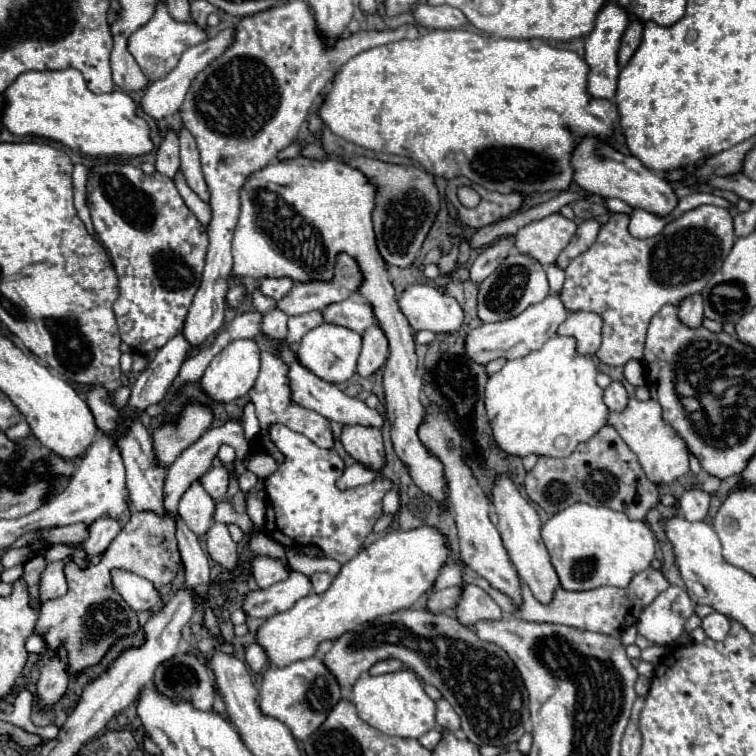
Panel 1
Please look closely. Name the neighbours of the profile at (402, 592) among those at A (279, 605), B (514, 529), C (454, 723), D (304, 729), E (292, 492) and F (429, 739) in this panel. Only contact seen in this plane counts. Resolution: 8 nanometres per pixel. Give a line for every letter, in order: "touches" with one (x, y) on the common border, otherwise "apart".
A: touches (289, 607)
B: apart
C: apart
D: touches (292, 662)
E: touches (355, 555)
F: apart

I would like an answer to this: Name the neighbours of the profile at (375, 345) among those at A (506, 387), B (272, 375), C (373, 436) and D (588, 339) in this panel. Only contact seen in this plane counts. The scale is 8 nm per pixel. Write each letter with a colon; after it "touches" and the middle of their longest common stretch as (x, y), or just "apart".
A: apart
B: apart
C: apart
D: apart

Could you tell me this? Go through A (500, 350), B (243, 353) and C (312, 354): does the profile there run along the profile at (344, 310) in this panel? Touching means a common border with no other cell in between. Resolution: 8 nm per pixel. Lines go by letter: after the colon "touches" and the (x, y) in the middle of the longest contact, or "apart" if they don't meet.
A: apart
B: apart
C: touches (344, 326)

